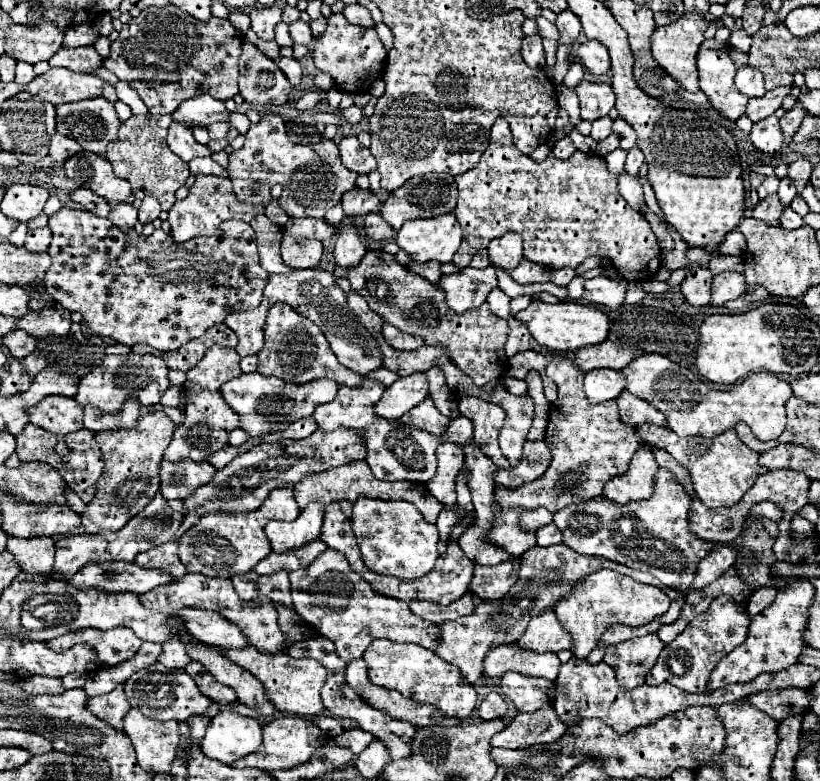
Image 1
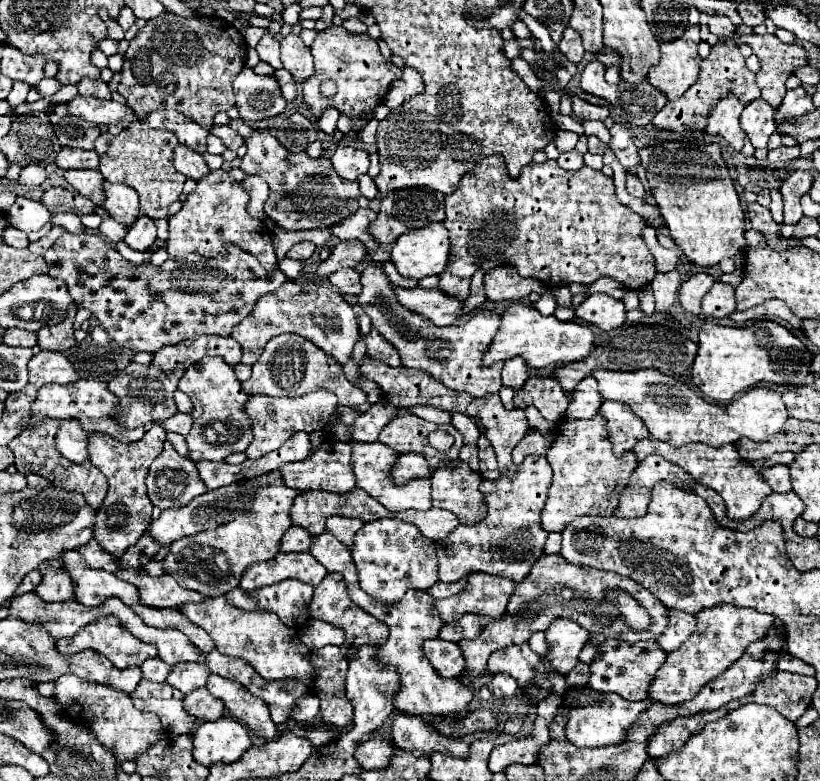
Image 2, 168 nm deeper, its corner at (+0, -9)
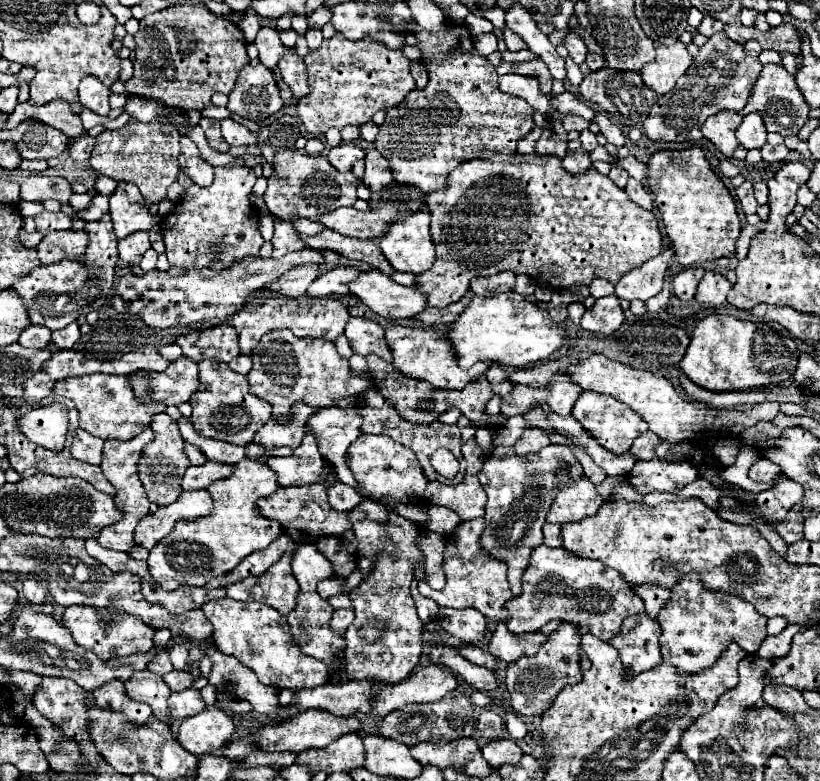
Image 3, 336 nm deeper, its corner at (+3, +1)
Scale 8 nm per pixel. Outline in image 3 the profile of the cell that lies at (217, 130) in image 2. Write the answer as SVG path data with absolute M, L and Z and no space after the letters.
M232 118L222 120L222 136L230 146L242 146L242 144L258 144L258 134L252 134L242 124L234 122Z

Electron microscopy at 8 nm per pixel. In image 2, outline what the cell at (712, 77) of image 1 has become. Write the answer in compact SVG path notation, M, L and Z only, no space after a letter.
M727 94L723 96L707 116L707 132L723 136L735 150L743 148L743 128L739 128L739 116L741 116L743 104Z

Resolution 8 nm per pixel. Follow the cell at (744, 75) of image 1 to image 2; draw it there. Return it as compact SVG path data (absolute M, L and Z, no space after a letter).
M761 98L751 100L751 104L745 104L741 112L741 126L755 148L767 148L769 136L777 130L775 110Z

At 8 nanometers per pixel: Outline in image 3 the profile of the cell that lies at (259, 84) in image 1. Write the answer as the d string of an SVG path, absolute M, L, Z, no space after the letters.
M246 64L240 70L236 86L232 94L228 94L228 104L226 104L230 112L236 112L252 122L264 122L266 118L276 114L282 106L284 100L280 98L276 78L262 64L258 66Z

